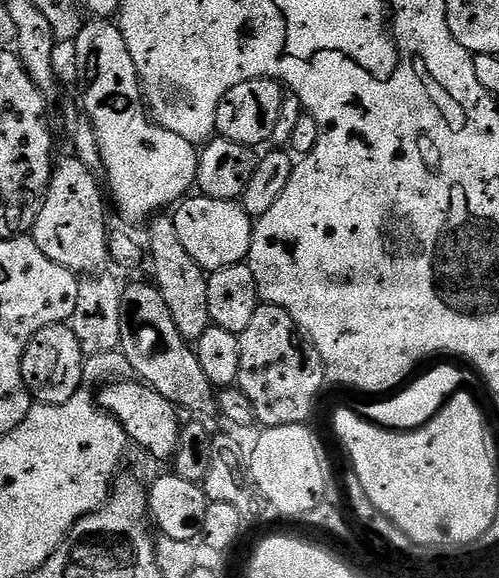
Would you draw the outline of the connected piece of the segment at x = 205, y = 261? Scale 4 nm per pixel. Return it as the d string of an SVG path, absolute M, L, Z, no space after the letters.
M194 194L183 199L173 209L172 215L176 234L180 234L180 242L184 245L184 250L188 250L188 254L192 254L195 262L201 268L205 268L207 273L236 266L249 257L254 220L242 209L241 203Z

